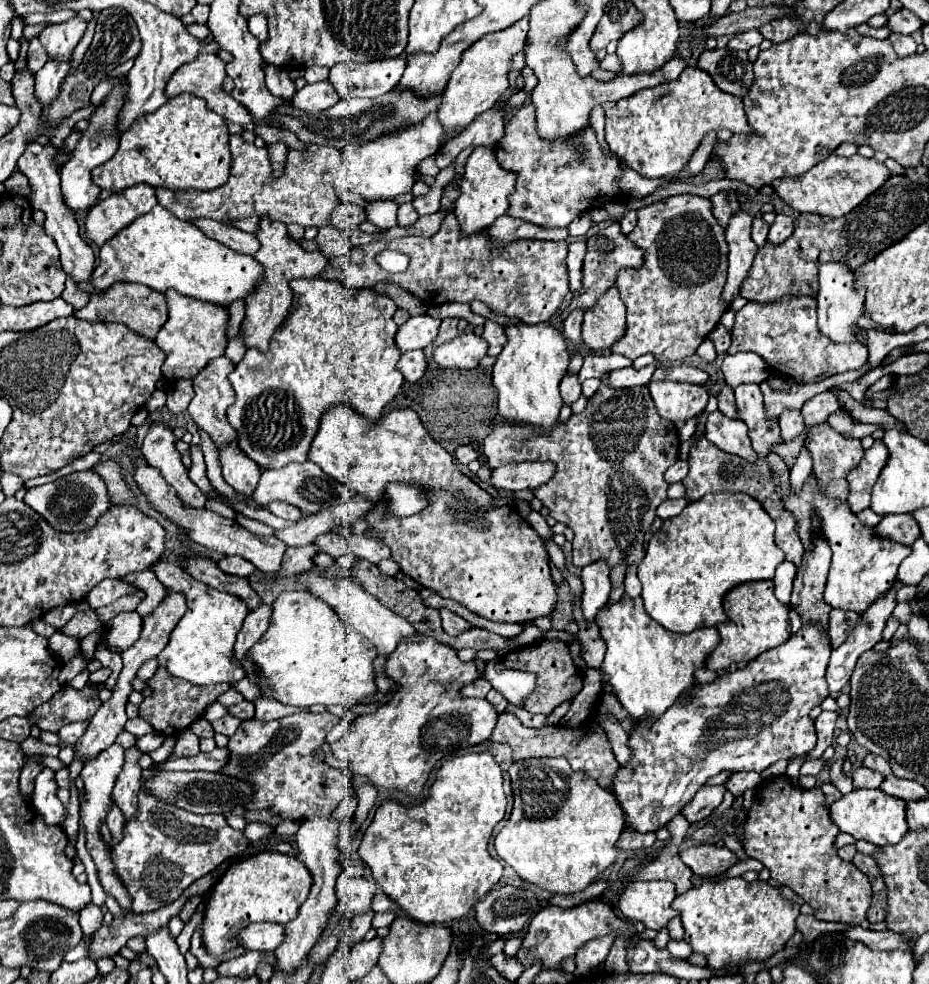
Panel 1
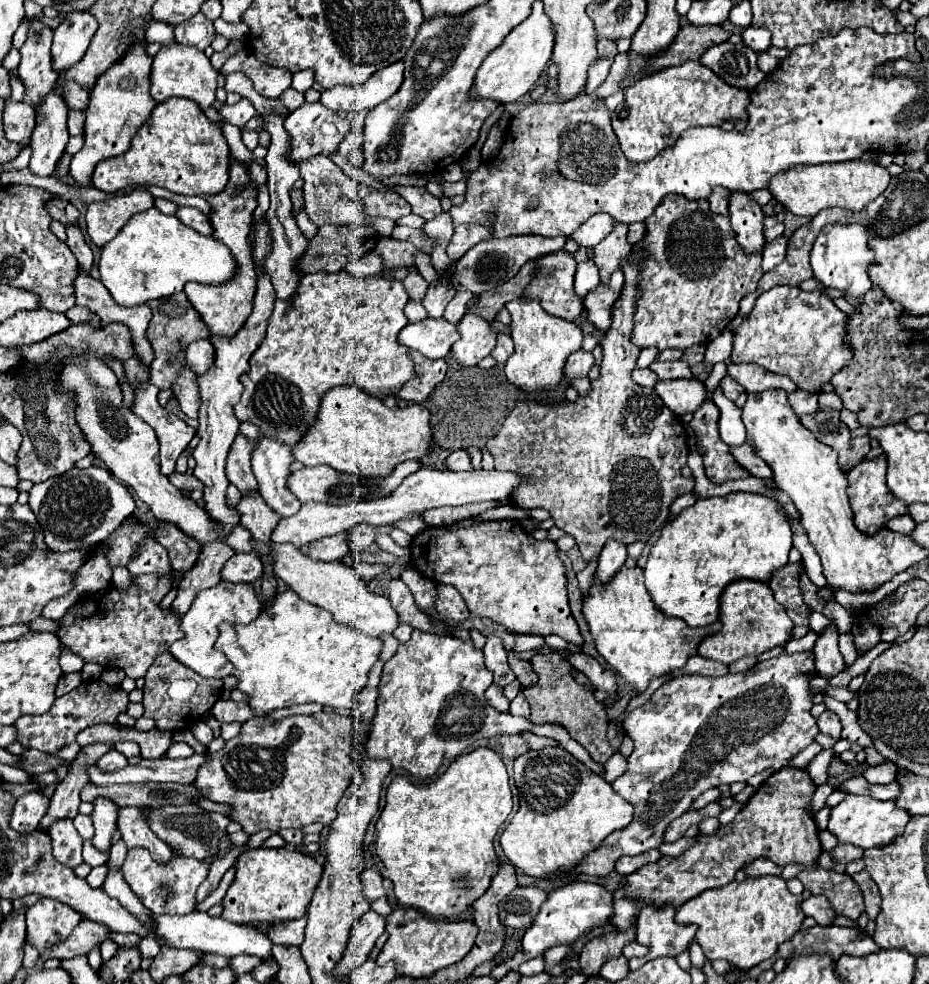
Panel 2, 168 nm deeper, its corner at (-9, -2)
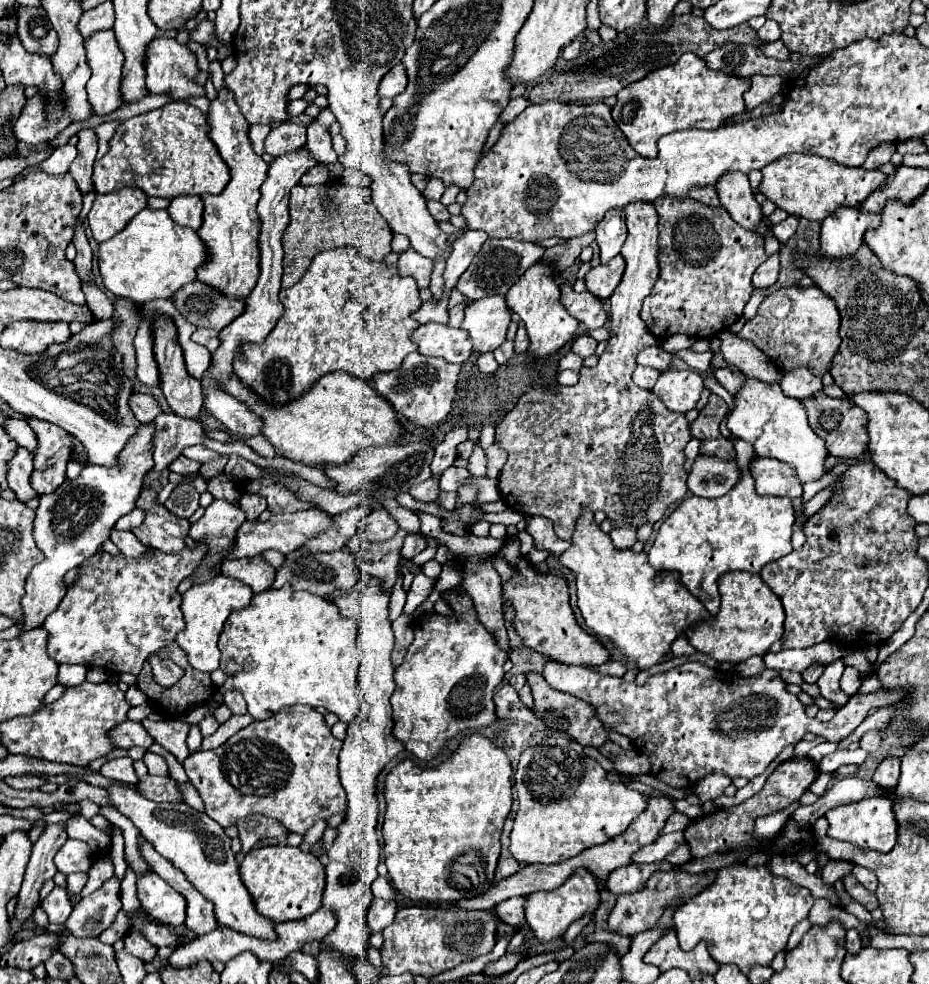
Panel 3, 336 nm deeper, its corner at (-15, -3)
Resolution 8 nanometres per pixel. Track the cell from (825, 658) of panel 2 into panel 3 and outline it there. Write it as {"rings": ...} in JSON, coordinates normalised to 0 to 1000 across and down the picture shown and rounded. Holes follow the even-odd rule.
{"rings":[[[902,670],[902,672],[893,674],[893,676],[887,680],[885,688],[881,690],[883,706],[885,706],[887,710],[891,710],[893,714],[898,714],[900,718],[909,718],[909,716],[913,714],[913,710],[915,710],[909,702],[904,702],[904,696],[902,696],[906,682],[909,682],[909,674]]]}

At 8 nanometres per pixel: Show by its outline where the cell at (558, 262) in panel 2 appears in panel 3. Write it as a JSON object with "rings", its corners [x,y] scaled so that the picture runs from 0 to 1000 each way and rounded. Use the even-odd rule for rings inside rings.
{"rings":[[[605,290],[605,310],[609,316],[631,330],[633,336],[648,332],[654,326],[654,316],[650,308],[637,298],[620,298],[616,292]]]}

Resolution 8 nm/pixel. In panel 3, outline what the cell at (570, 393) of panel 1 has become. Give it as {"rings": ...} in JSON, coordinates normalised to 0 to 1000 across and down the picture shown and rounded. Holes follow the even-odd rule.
{"rings":[[[626,338],[626,340],[622,340],[622,342],[618,345],[616,357],[618,357],[620,361],[624,361],[624,363],[633,363],[633,361],[637,361],[637,359],[642,357],[642,351],[644,351],[642,345],[637,345],[633,338]]]}

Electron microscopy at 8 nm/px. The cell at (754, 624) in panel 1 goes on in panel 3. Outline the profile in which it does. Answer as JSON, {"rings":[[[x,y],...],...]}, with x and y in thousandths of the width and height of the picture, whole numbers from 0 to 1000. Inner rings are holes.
{"rings":[[[788,580],[779,582],[773,592],[775,599],[775,621],[766,631],[756,631],[753,635],[741,637],[738,649],[745,653],[749,662],[756,662],[771,672],[797,674],[809,666],[822,666],[833,651],[837,651],[844,643],[844,617],[840,609],[827,595],[822,595],[820,586],[805,580]]]}

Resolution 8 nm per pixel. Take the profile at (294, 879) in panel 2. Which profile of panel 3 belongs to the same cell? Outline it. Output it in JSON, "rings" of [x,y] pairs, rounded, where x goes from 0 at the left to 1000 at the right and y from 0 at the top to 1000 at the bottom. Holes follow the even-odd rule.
{"rings":[[[295,859],[271,863],[258,875],[258,889],[273,914],[273,922],[278,924],[278,928],[295,934],[297,938],[327,934],[347,922],[344,916],[351,891],[349,879],[342,875],[340,869],[329,867],[323,861]]]}

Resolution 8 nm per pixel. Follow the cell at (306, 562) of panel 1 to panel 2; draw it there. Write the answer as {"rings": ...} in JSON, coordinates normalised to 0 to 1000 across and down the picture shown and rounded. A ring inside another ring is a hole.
{"rings":[[[362,543],[355,547],[347,547],[340,549],[332,555],[325,555],[325,561],[329,565],[334,565],[336,569],[344,569],[344,571],[362,571],[368,565],[375,563],[375,543]]]}

